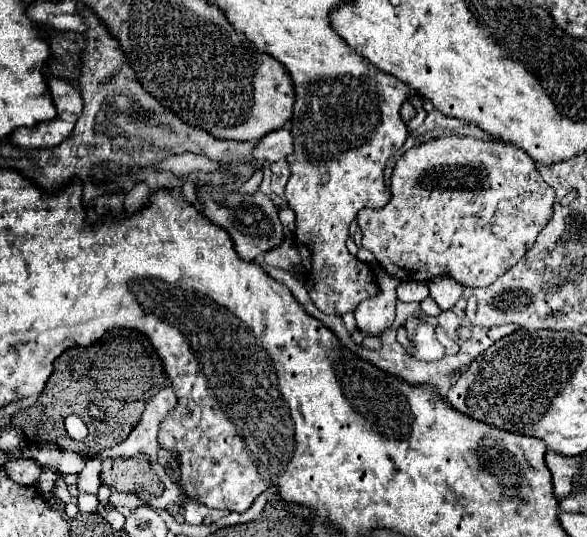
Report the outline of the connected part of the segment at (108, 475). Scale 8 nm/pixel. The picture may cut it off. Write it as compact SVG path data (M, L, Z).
M142 453L132 459L124 459L124 461L112 459L112 465L104 467L102 483L106 483L108 487L116 487L122 493L144 491L144 493L160 495L164 491L162 481L150 467L148 457Z

